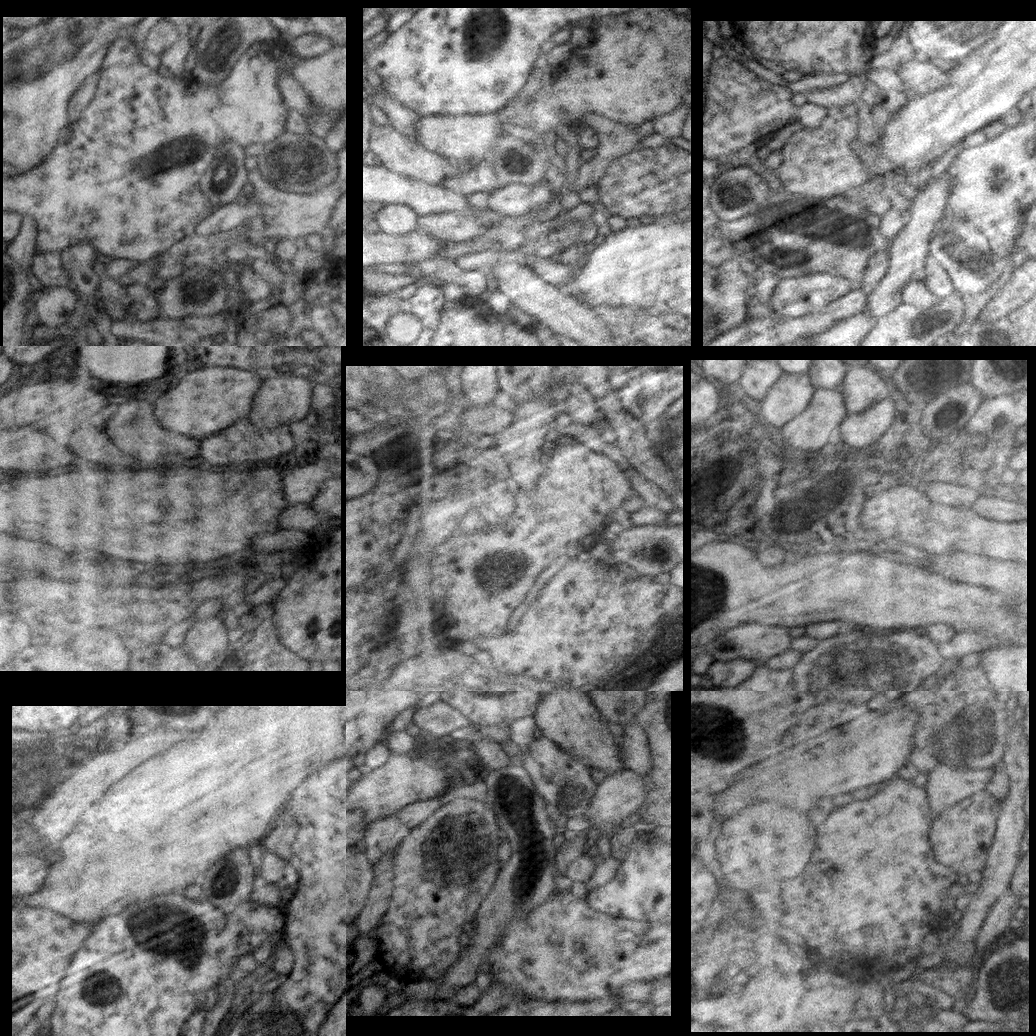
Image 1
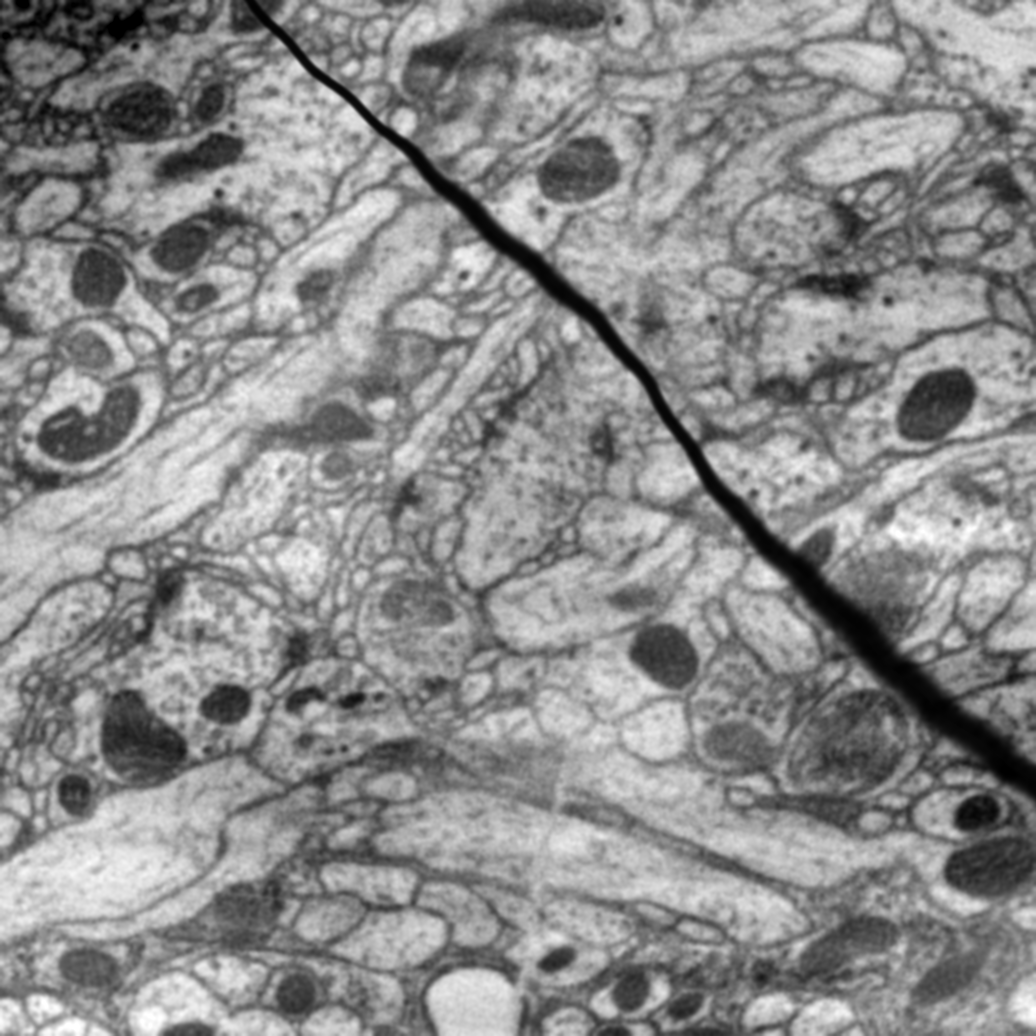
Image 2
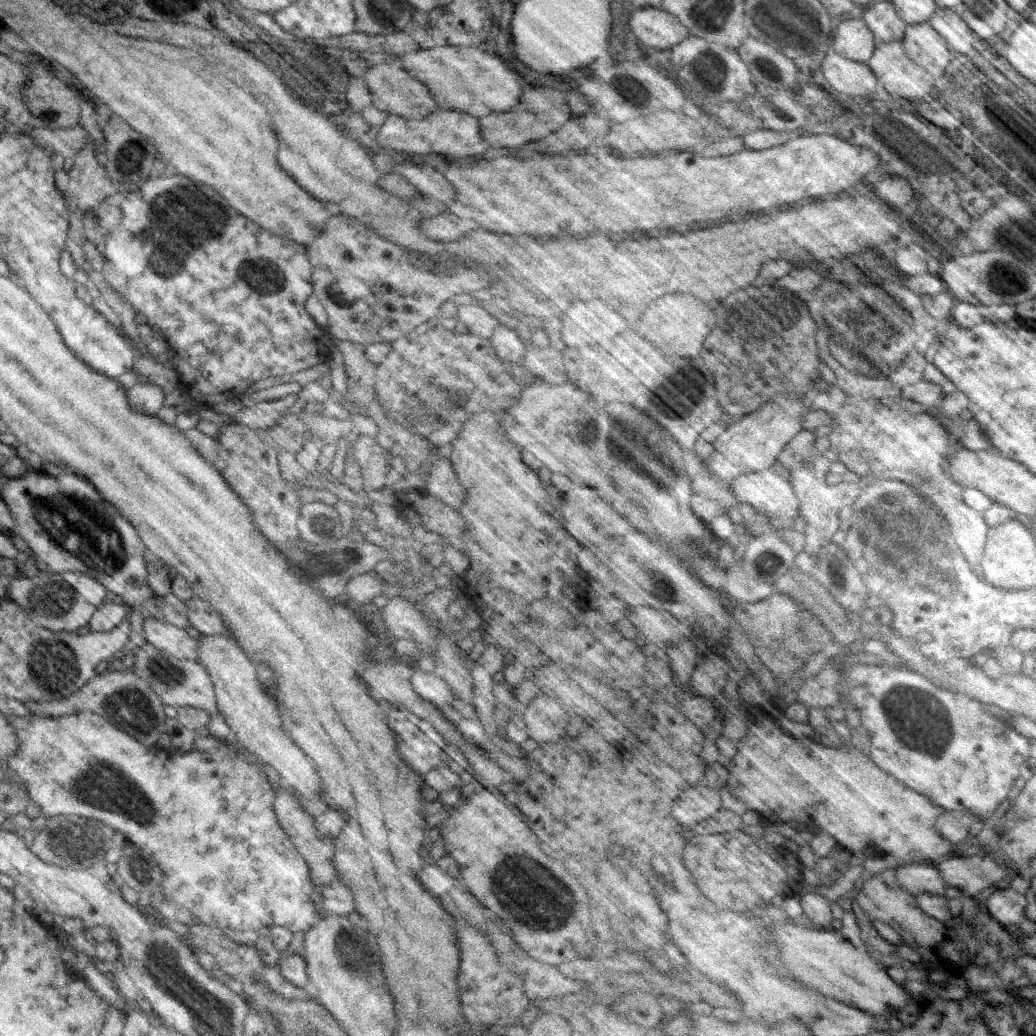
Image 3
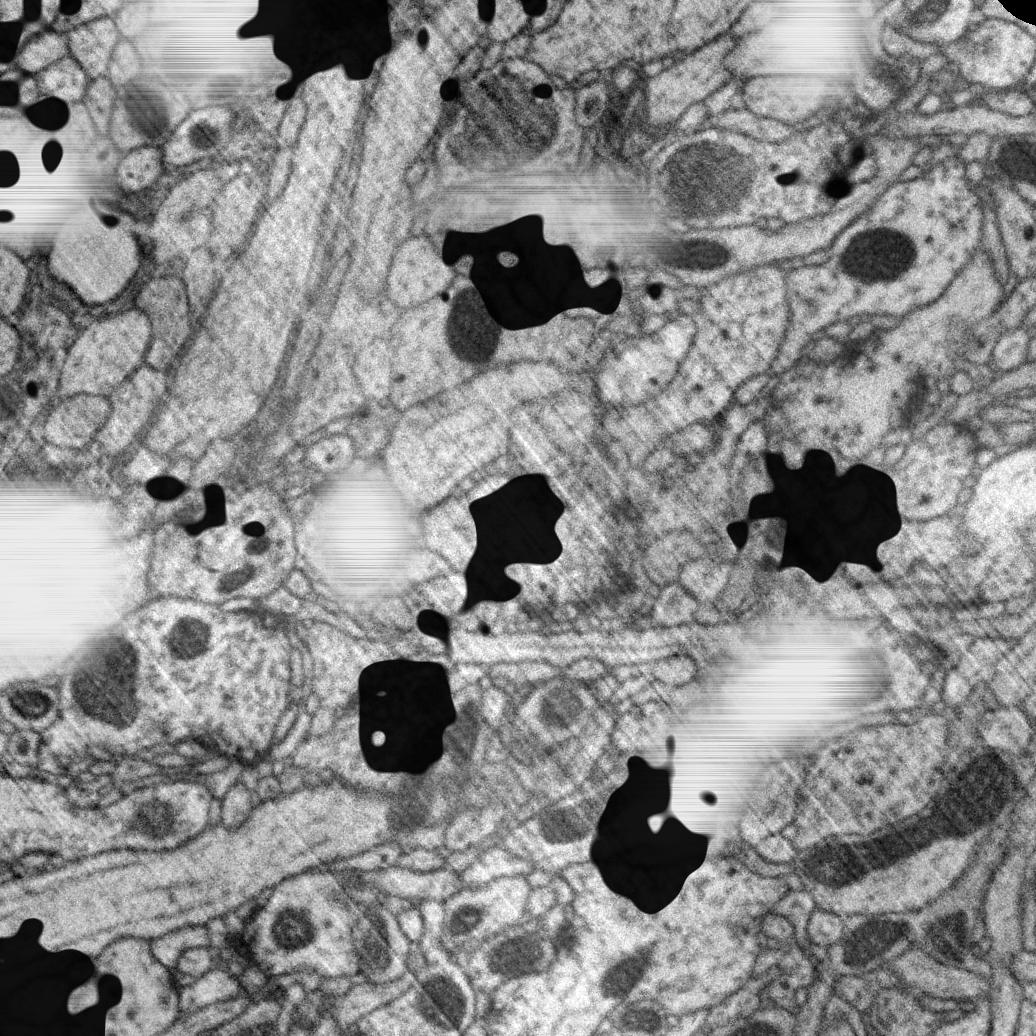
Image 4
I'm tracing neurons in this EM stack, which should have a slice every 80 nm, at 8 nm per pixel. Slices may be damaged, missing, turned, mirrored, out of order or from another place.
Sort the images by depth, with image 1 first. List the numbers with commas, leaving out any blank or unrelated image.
1, 4, 2, 3

